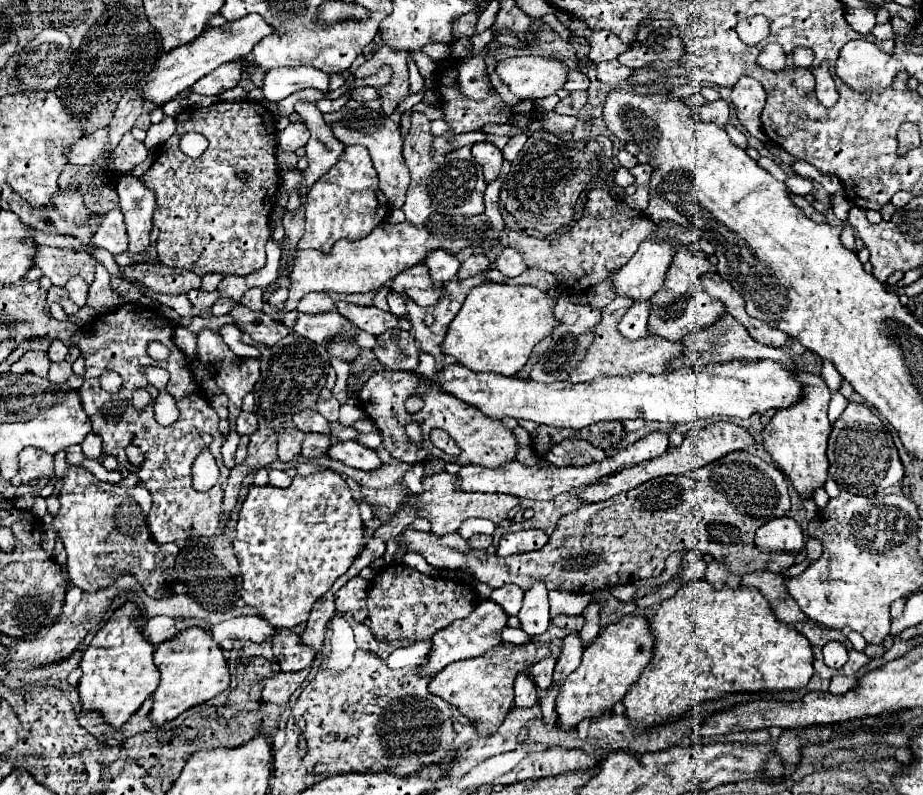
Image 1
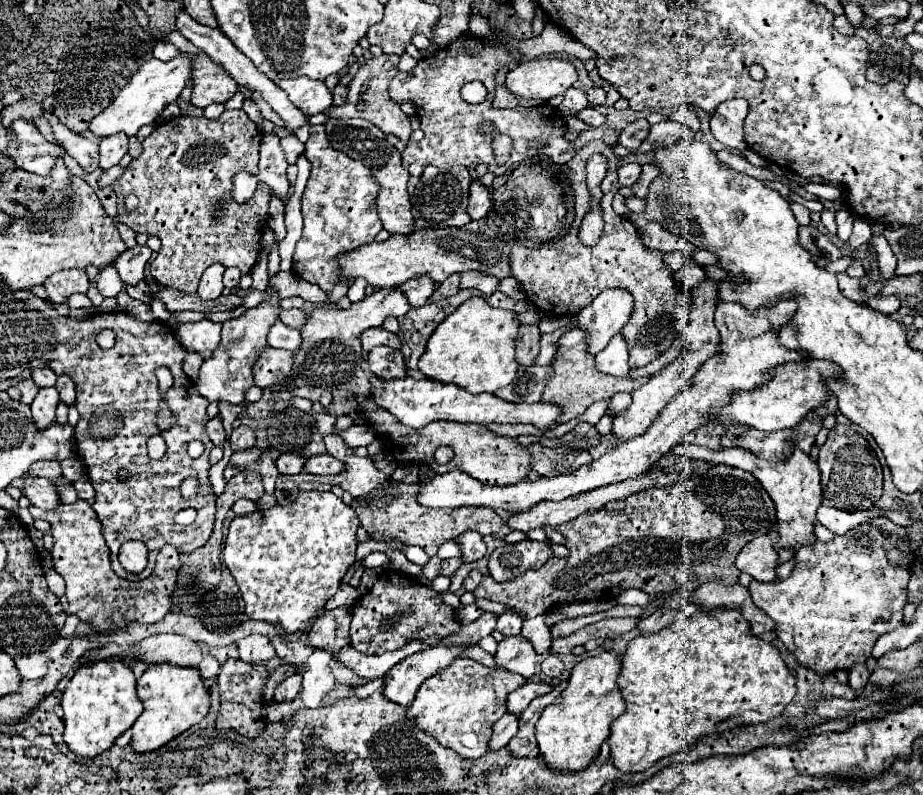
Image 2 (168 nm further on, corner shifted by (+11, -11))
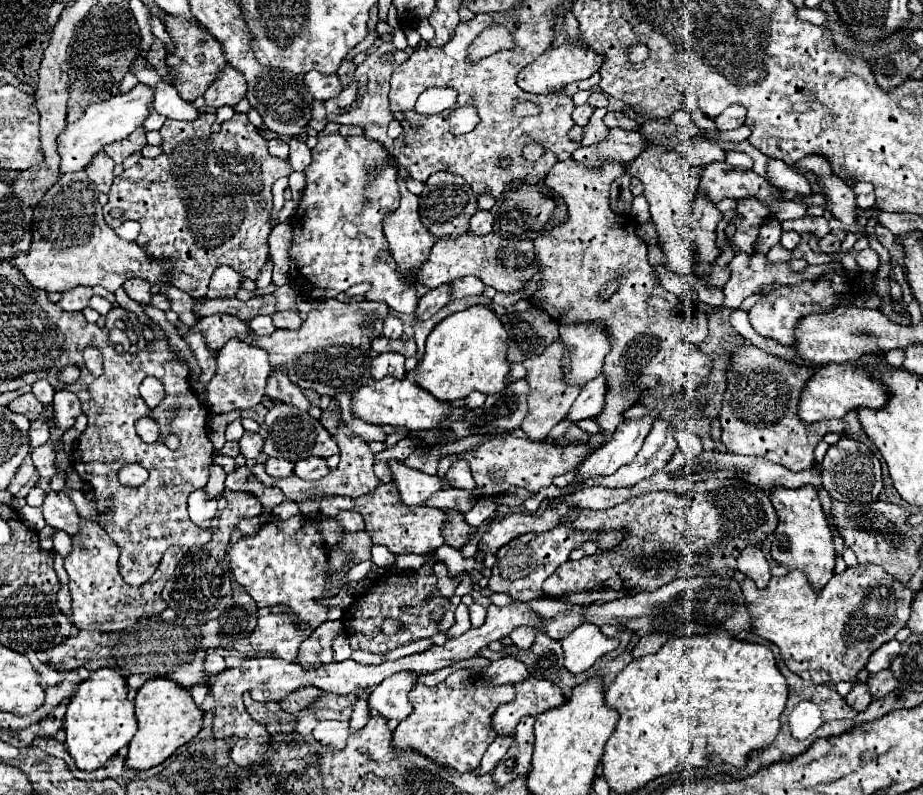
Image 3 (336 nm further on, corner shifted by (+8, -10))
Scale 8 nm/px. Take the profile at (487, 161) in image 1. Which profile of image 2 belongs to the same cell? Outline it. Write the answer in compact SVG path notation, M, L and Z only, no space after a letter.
M474 178L470 184L470 200L468 200L468 214L470 218L484 218L490 210L492 202L490 202L490 194L488 188Z

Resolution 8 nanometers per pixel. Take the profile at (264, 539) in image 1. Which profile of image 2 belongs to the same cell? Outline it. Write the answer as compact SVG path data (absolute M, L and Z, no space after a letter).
M298 492L298 496L286 506L272 506L268 510L256 510L252 514L236 516L228 528L228 538L222 550L224 562L232 572L240 594L246 602L246 616L252 620L264 620L282 628L284 632L308 632L312 618L326 604L328 598L340 586L342 576L356 560L356 528L358 516L332 492Z

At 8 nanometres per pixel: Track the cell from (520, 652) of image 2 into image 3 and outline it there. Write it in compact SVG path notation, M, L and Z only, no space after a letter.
M503 657L493 661L485 671L483 677L489 679L493 685L505 685L505 683L519 683L529 677L527 667L515 659L515 657Z

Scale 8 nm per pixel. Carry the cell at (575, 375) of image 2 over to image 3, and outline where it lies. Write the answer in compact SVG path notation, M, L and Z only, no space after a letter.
M553 343L551 347L545 349L543 355L535 357L535 359L527 359L523 365L525 365L525 379L529 383L529 411L521 423L521 429L525 431L525 435L531 439L531 441L543 441L549 431L567 415L569 407L575 403L581 387L575 387L575 385L567 385L563 381L563 371L561 371L561 357L563 357L565 349L563 349L563 343Z

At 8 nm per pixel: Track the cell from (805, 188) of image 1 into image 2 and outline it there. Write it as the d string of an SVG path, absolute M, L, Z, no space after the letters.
M790 202L790 208L799 224L810 224L810 210L798 202Z

